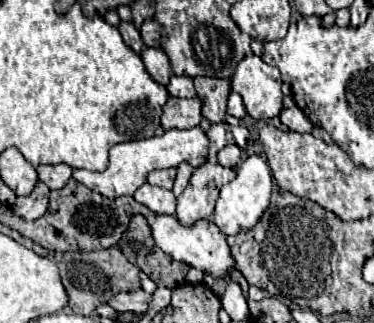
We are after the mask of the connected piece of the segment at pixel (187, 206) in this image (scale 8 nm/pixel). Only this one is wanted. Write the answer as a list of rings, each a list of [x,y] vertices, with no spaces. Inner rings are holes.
[[[204,162],[202,166],[198,166],[190,178],[190,184],[178,196],[176,218],[186,226],[194,224],[200,218],[208,218],[214,212],[220,188],[234,178],[236,172],[220,164]]]

